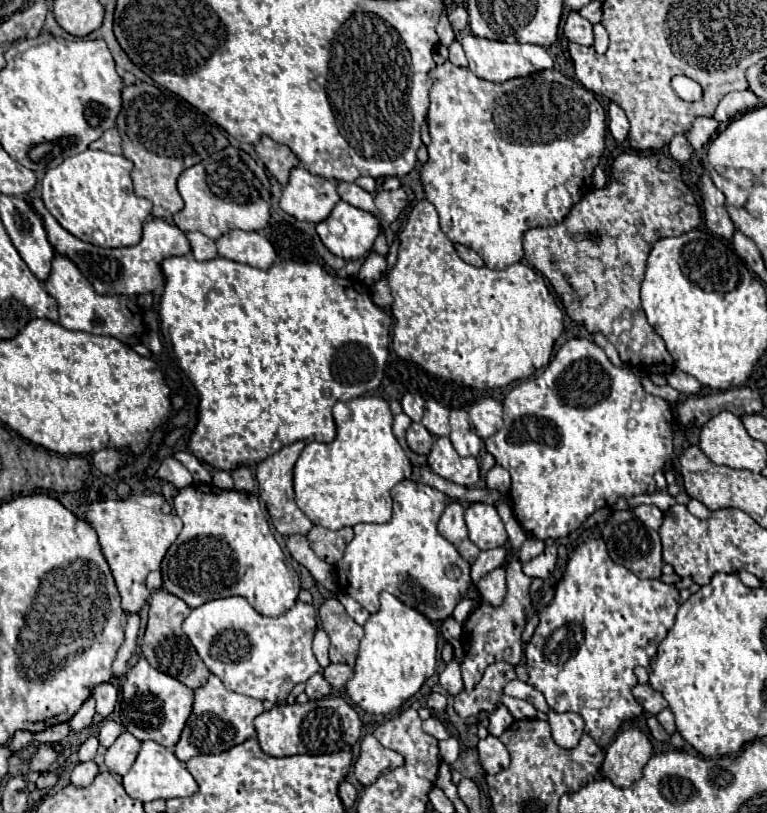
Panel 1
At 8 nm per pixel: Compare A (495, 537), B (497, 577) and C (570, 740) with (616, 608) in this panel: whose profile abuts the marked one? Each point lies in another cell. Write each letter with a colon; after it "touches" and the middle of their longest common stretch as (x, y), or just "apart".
A: apart
B: apart
C: touches (574, 712)

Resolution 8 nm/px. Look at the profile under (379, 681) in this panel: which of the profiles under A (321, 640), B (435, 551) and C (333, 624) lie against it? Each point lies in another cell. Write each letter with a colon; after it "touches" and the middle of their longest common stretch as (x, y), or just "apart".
A: apart
B: touches (402, 602)
C: touches (358, 645)

